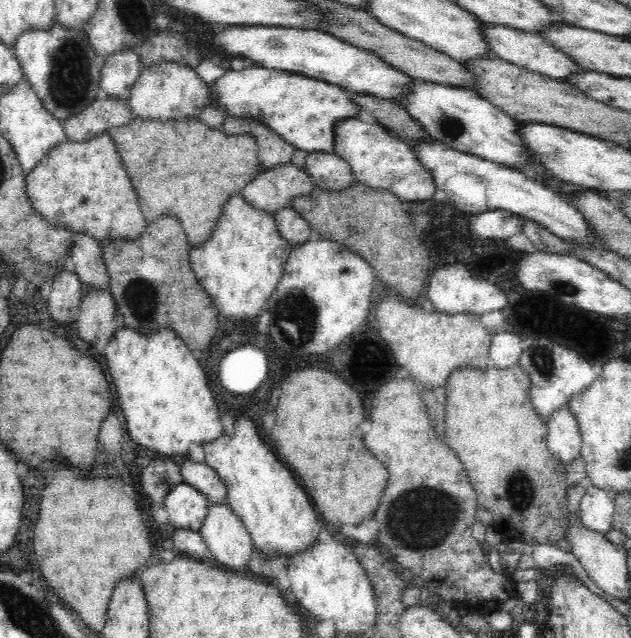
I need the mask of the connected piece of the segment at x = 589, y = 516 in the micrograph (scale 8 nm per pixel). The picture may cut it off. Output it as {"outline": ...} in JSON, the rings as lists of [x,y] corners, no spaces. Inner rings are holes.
{"outline":[[[588,484],[580,505],[579,520],[589,530],[606,536],[611,531],[615,501],[610,493]]]}

